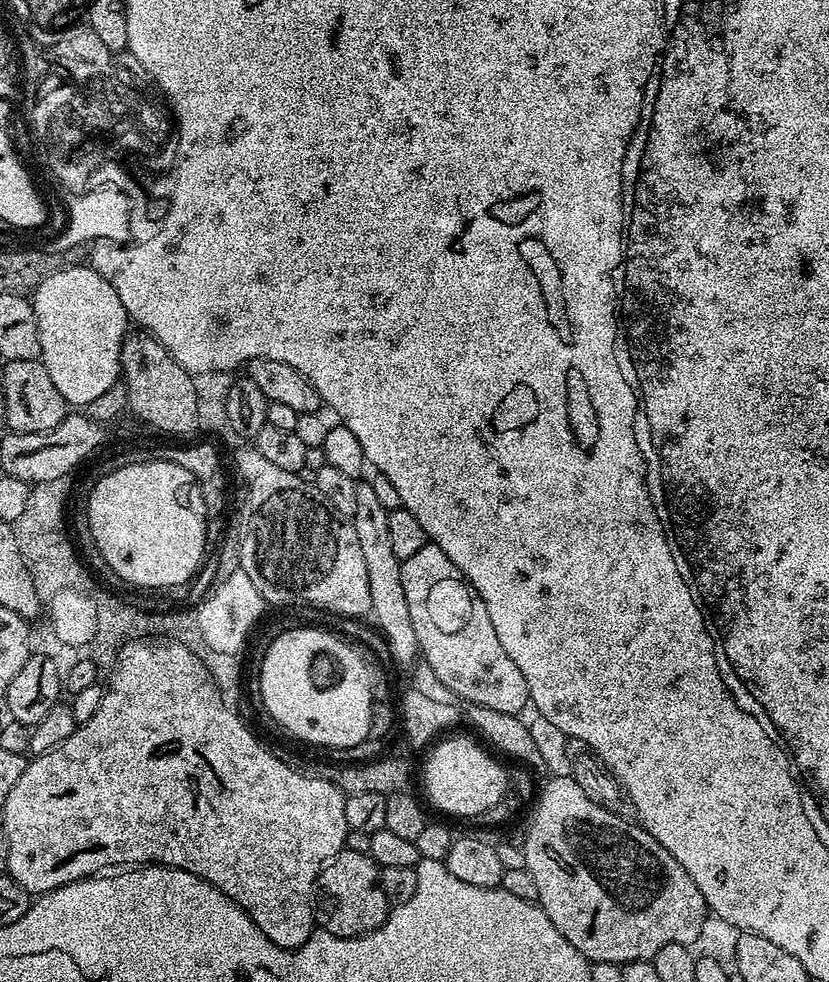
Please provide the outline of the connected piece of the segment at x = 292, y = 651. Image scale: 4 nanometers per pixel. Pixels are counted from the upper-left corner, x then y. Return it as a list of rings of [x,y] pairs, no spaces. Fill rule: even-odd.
[[[295,626],[280,632],[268,644],[264,657],[260,660],[260,700],[264,703],[266,711],[272,715],[276,724],[281,724],[292,736],[305,740],[308,744],[317,744],[320,748],[356,748],[365,739],[369,739],[372,731],[372,699],[370,698],[370,678],[365,657],[349,641],[339,637],[331,630],[314,628],[311,626]]]

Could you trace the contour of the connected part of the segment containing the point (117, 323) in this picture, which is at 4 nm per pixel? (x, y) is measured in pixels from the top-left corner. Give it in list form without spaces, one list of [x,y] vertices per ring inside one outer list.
[[[91,266],[77,268],[60,268],[50,278],[46,278],[38,285],[31,297],[34,314],[38,318],[38,334],[40,335],[40,358],[46,366],[46,374],[62,394],[62,398],[70,406],[87,406],[94,402],[110,386],[114,386],[121,379],[120,351],[122,342],[130,328],[128,312],[122,306],[122,298],[114,294],[114,286],[102,278]]]

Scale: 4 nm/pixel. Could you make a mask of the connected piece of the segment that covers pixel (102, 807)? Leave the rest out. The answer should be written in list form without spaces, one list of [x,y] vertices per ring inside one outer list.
[[[161,638],[147,643],[121,643],[118,649],[120,653],[116,656],[116,669],[113,670],[112,677],[106,680],[102,706],[98,706],[94,718],[79,725],[76,732],[70,734],[70,738],[66,738],[66,742],[62,742],[54,750],[29,759],[24,765],[22,778],[14,782],[14,790],[10,790],[2,806],[2,826],[6,830],[6,838],[10,838],[7,875],[32,894],[36,890],[54,890],[54,885],[76,880],[76,876],[84,876],[92,872],[92,868],[112,864],[112,860],[121,860],[124,864],[132,864],[136,860],[168,860],[170,866],[192,868],[192,873],[208,876],[208,881],[222,890],[222,894],[229,896],[258,926],[258,930],[262,930],[262,934],[270,938],[270,942],[293,950],[301,948],[314,931],[316,875],[329,860],[339,857],[345,847],[344,839],[349,832],[344,805],[345,793],[324,777],[315,774],[307,776],[306,773],[291,768],[286,761],[279,760],[240,721],[242,719],[239,715],[224,708],[220,697],[216,696],[210,673],[192,649],[187,649],[178,641]]]

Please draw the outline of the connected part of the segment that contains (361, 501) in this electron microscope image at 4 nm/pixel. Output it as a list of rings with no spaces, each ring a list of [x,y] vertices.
[[[370,482],[357,483],[358,492],[356,509],[350,517],[354,526],[354,534],[358,534],[358,546],[362,549],[362,558],[366,561],[366,579],[370,581],[370,616],[375,627],[383,636],[392,655],[393,665],[398,669],[411,669],[420,656],[418,634],[414,634],[414,622],[410,618],[410,605],[406,603],[406,590],[402,590],[401,561],[394,554],[390,543],[390,522],[388,511],[374,494],[374,486]]]

